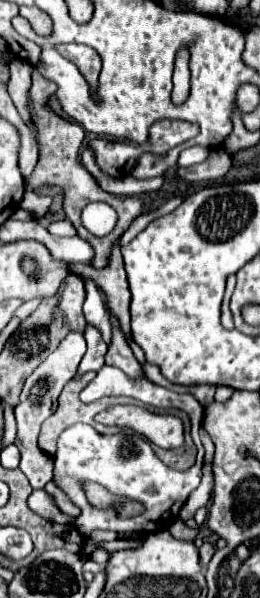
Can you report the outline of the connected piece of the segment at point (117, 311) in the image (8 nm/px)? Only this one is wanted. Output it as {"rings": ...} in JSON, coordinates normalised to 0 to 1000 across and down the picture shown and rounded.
{"rings":[[[442,405],[442,415],[427,415],[427,431],[404,448],[369,450],[312,440],[269,440],[265,452],[277,457],[312,458],[327,465],[350,465],[373,482],[404,495],[404,512],[427,522],[435,532],[450,532],[481,569],[496,572],[496,478],[481,465],[481,448],[473,448],[473,428],[465,428],[465,411]]]}

